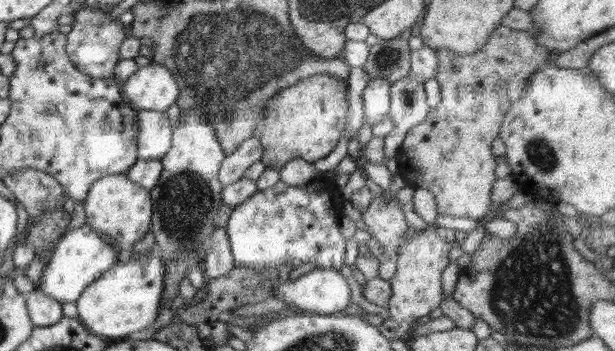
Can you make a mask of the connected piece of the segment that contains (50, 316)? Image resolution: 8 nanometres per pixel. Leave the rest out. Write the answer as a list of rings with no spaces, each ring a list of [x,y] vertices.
[[[39,289],[26,296],[26,308],[34,326],[50,326],[65,317],[61,305],[60,301]]]

